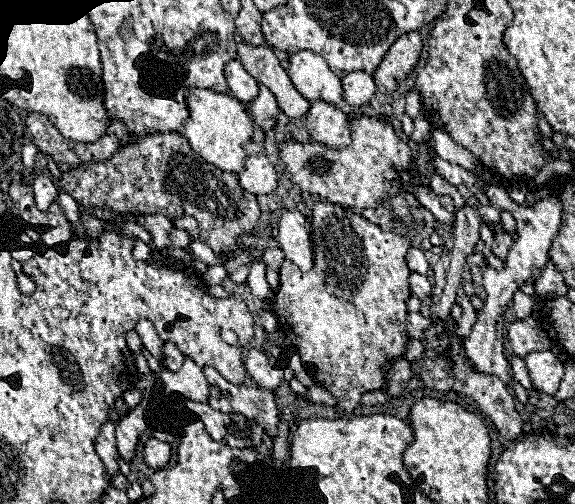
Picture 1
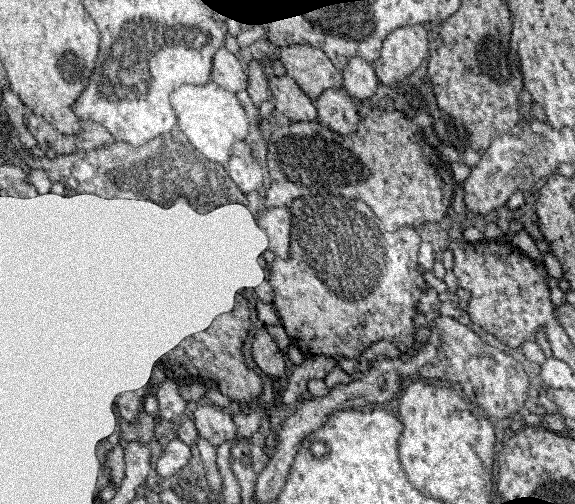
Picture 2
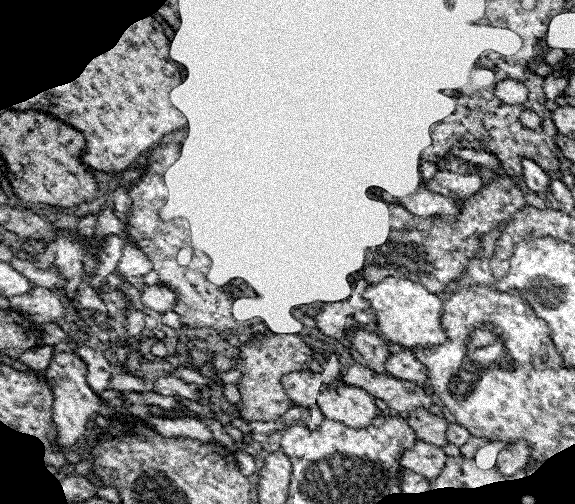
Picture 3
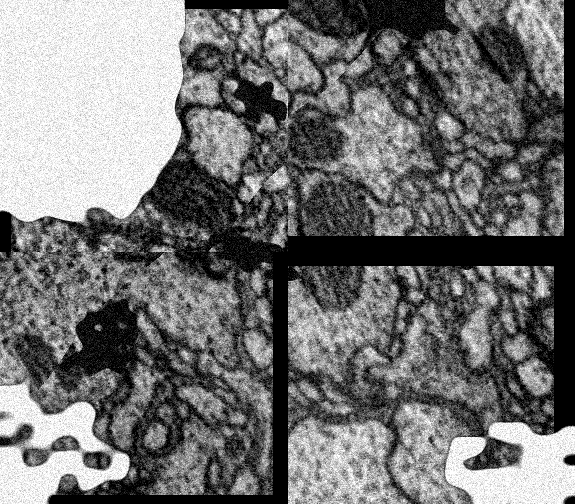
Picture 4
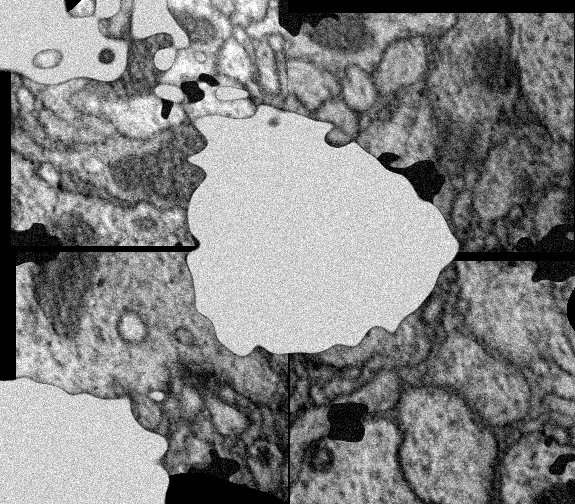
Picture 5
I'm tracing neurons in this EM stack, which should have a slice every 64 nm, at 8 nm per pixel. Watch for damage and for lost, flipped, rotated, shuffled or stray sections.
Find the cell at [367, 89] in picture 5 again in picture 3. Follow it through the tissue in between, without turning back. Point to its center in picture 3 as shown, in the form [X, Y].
[297, 441]

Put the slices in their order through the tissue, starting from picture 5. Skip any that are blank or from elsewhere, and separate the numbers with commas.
5, 2, 4, 1, 3

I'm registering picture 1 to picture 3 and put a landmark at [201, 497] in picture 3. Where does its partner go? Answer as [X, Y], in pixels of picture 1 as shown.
[469, 85]

